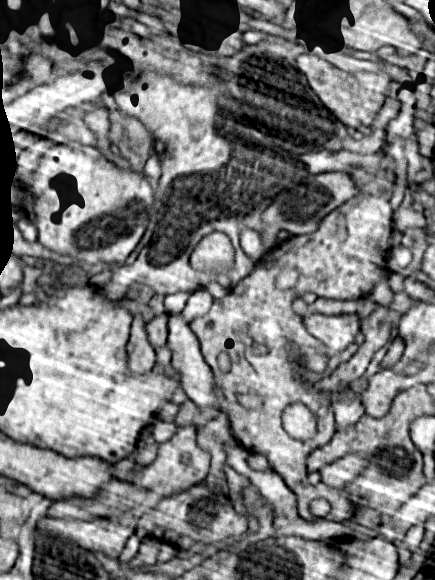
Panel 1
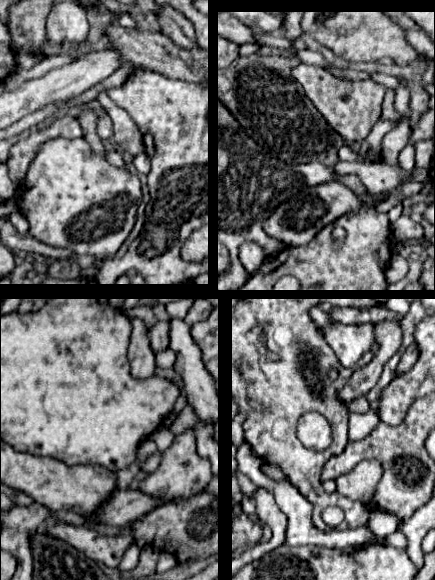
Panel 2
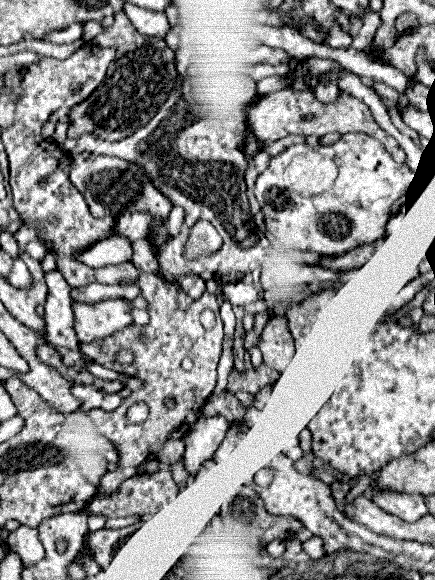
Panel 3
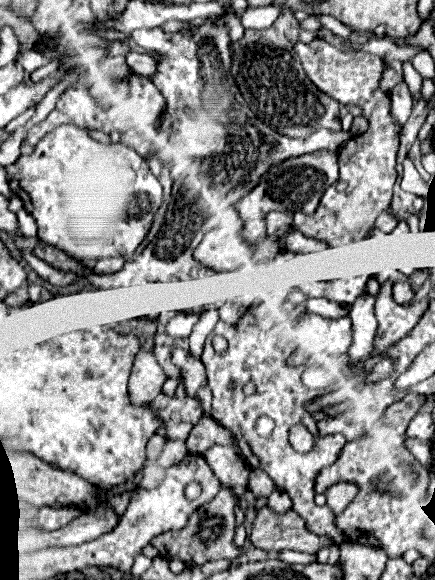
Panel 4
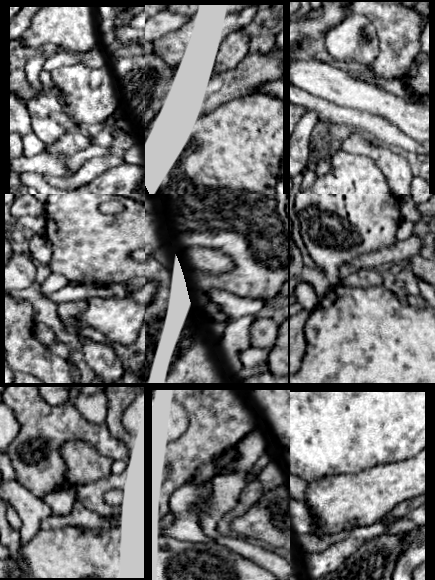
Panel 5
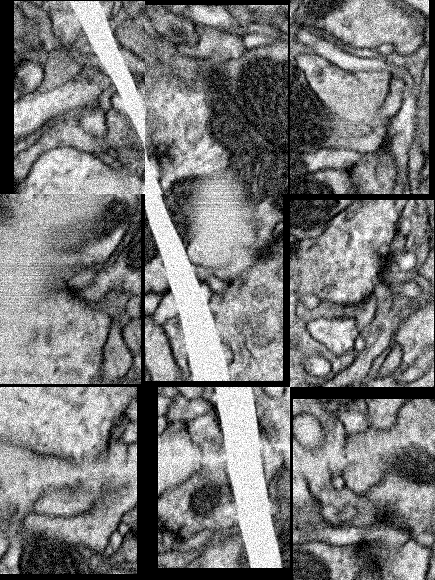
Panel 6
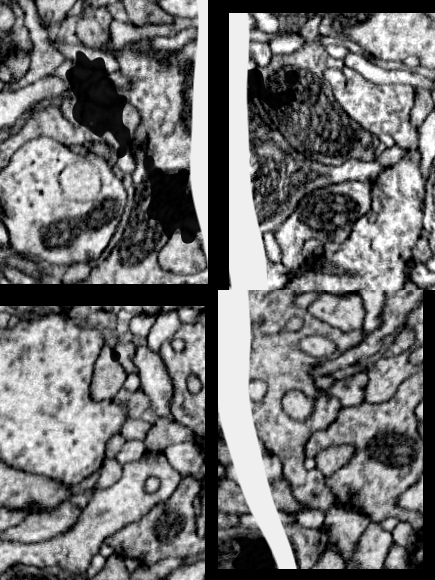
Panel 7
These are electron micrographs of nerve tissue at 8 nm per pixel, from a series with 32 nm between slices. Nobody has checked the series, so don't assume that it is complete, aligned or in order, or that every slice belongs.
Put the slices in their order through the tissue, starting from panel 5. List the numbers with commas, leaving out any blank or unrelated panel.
5, 2, 1, 6, 7, 4, 3

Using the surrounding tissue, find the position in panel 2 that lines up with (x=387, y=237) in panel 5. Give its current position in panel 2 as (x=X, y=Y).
(x=38, y=228)

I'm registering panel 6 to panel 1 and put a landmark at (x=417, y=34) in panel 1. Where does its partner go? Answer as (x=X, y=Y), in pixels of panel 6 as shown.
(x=417, y=32)

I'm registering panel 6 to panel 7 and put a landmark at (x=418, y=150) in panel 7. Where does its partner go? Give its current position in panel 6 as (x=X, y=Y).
(x=395, y=137)

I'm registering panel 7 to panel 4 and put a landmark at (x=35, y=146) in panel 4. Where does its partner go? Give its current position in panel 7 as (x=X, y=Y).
(x=9, y=159)

